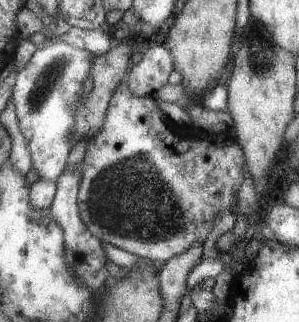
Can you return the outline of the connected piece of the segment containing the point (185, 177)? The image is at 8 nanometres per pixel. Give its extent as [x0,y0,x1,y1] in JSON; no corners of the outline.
[78,82,245,263]

